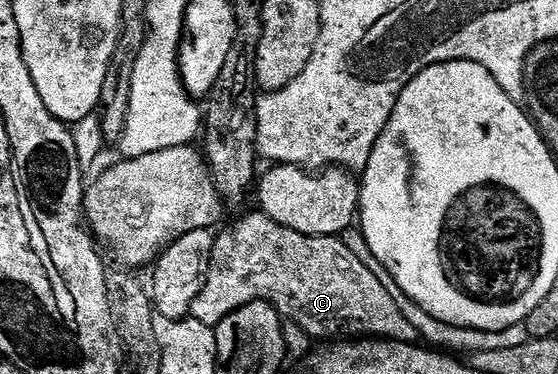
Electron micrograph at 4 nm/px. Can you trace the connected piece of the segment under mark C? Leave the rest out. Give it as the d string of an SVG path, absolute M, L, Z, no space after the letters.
M248 213L238 216L238 221L230 229L214 236L205 282L199 295L195 295L195 303L191 303L189 308L192 320L215 327L227 315L247 303L268 301L286 322L302 329L310 339L337 339L345 334L410 343L418 340L417 329L411 327L403 311L399 311L395 299L391 299L391 291L387 291L387 287L383 287L383 283L375 279L375 274L341 242L340 237L299 235L299 231L291 231L291 227L275 223L275 219L271 219L266 213Z

